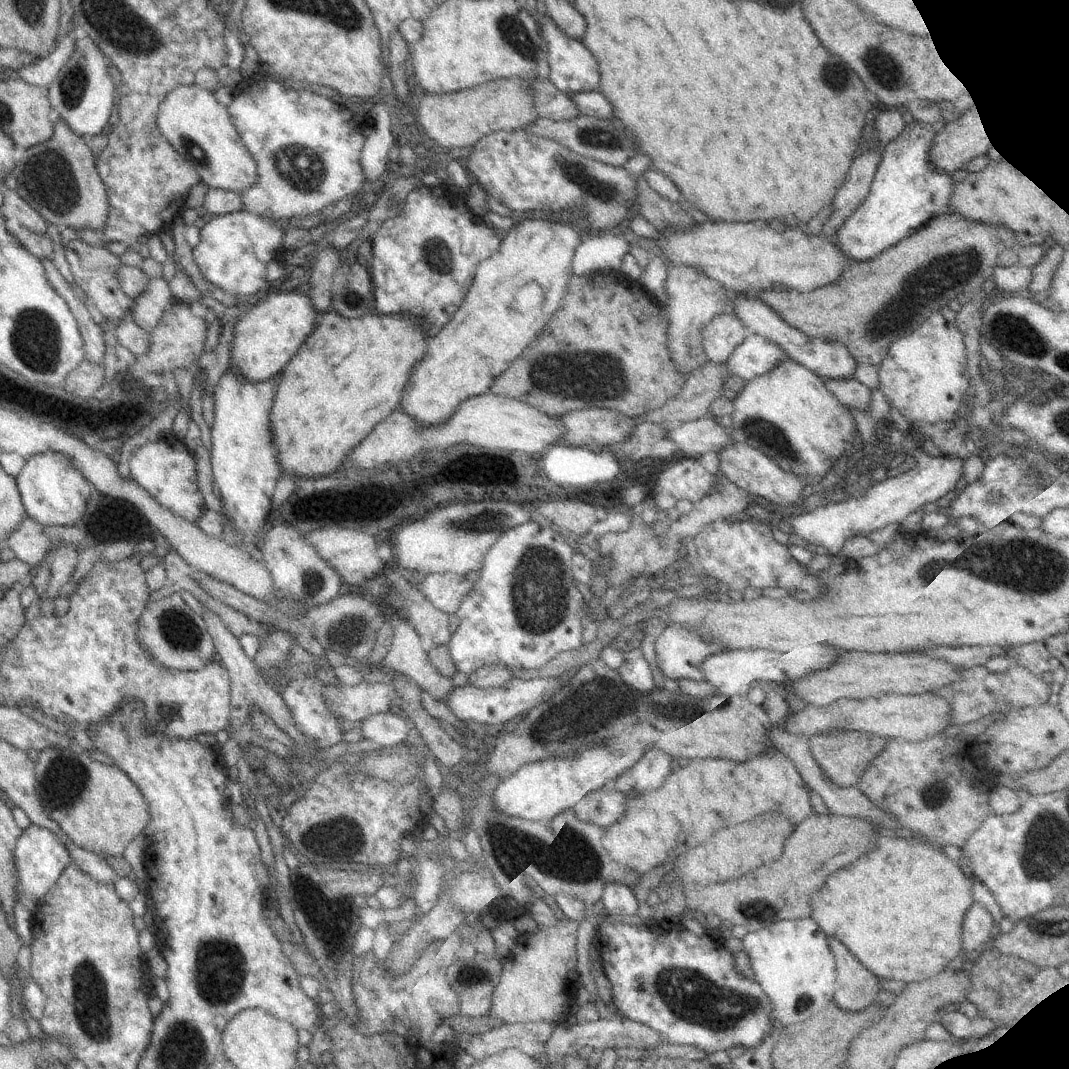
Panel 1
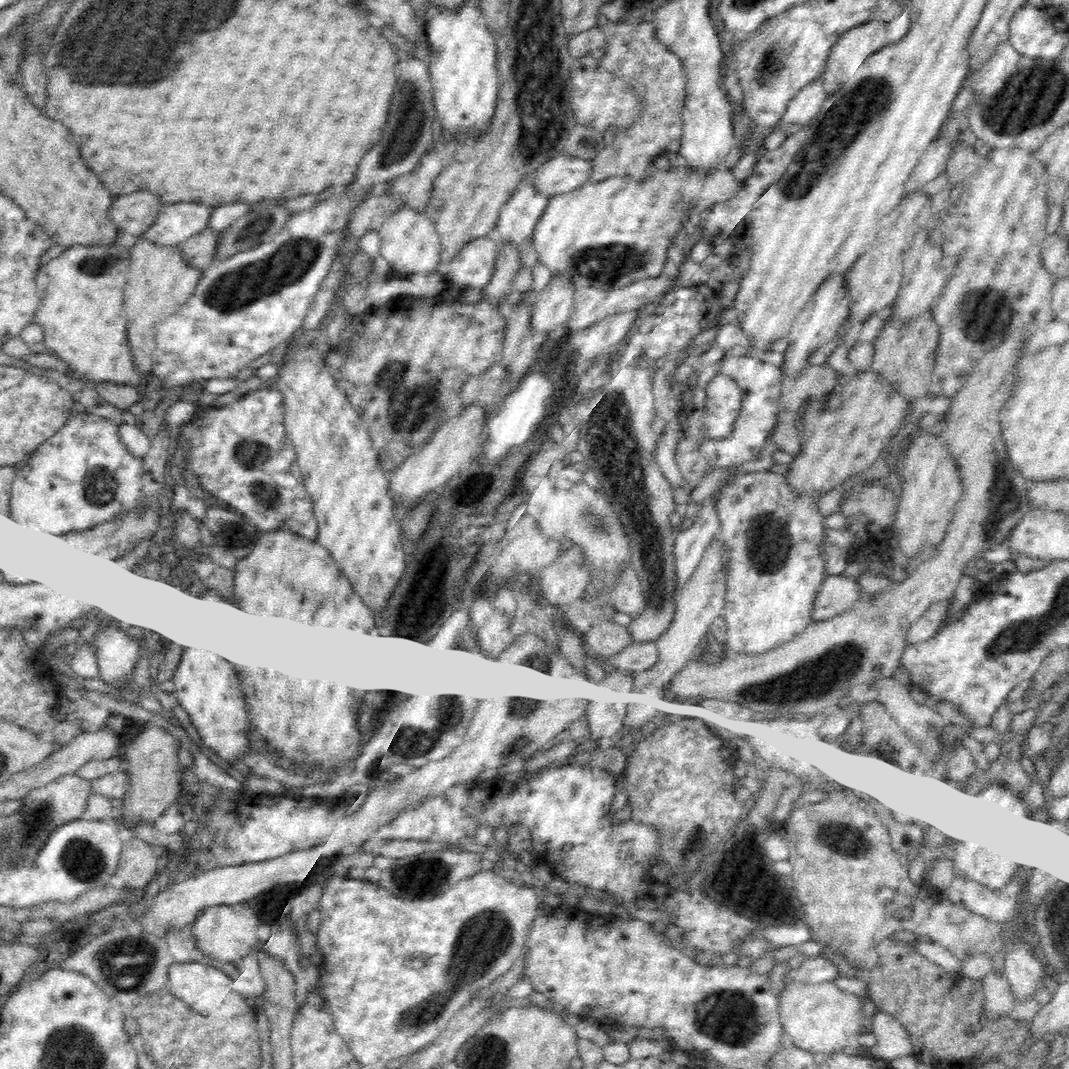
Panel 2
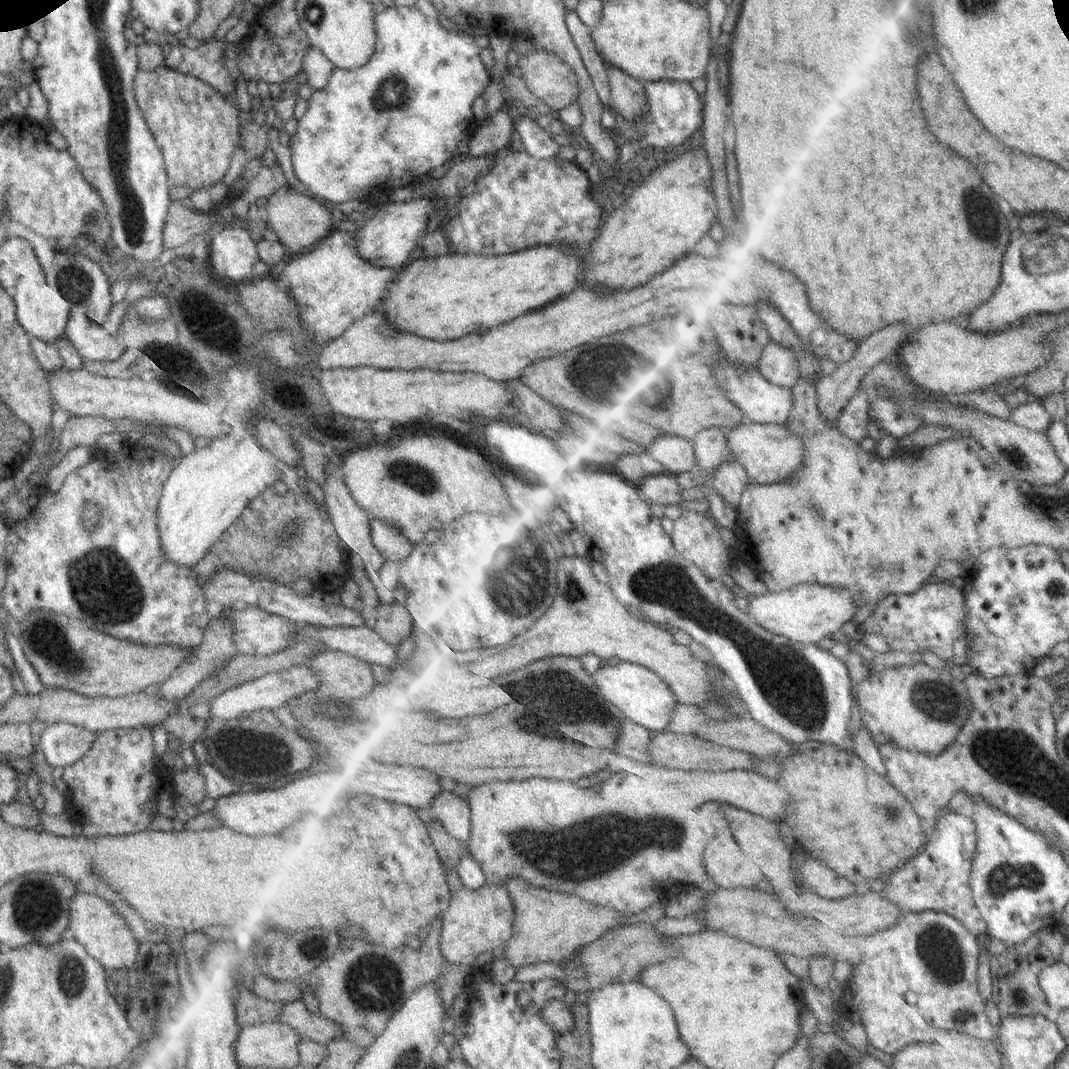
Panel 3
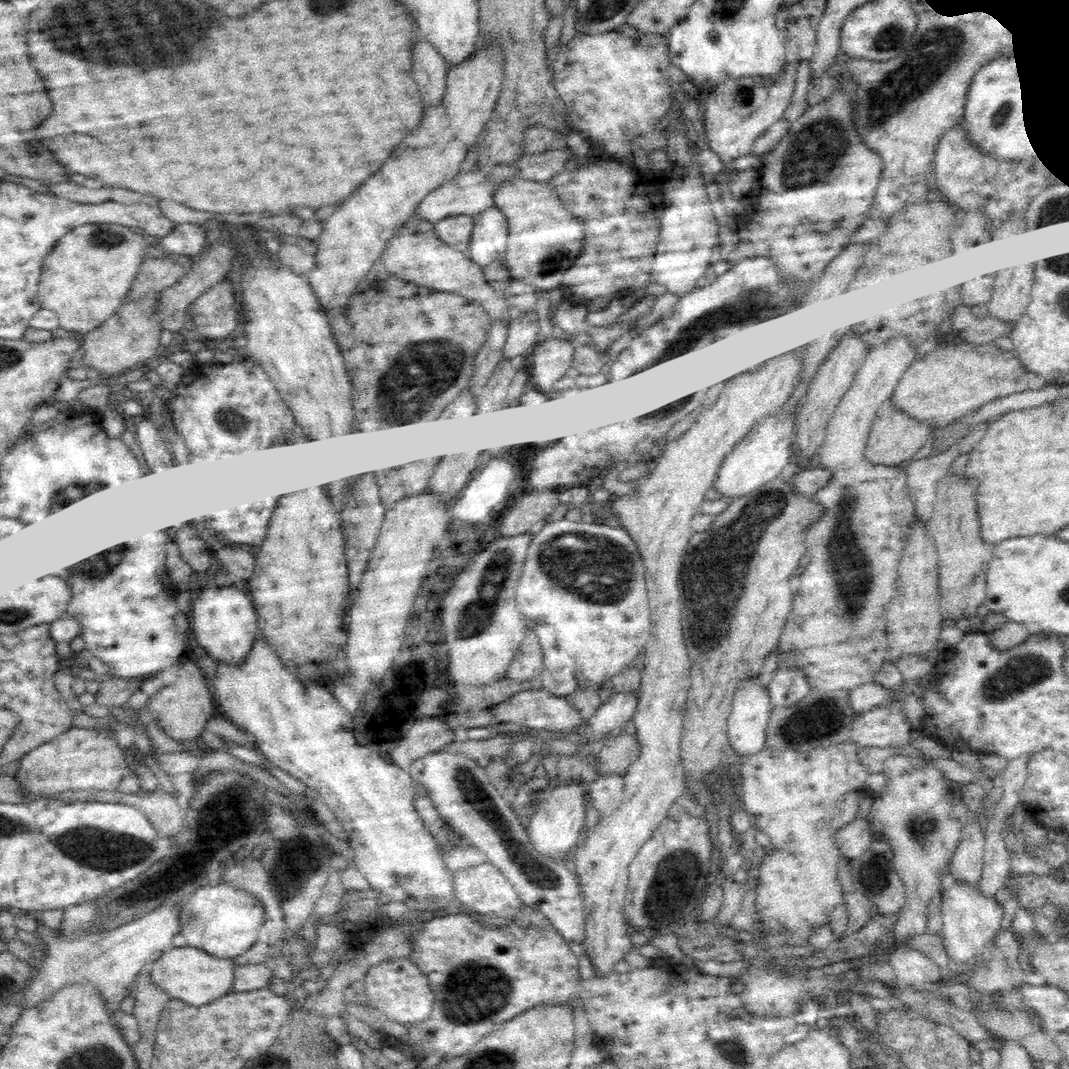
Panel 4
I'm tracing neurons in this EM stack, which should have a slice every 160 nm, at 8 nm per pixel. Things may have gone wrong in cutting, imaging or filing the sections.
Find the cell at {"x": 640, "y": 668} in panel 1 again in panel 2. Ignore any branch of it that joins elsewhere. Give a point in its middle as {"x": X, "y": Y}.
{"x": 774, "y": 542}

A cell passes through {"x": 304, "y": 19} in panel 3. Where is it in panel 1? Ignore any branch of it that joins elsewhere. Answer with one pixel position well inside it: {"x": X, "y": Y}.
{"x": 190, "y": 118}

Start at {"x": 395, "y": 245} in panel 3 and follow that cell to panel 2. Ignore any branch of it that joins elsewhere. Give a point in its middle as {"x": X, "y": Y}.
{"x": 207, "y": 686}

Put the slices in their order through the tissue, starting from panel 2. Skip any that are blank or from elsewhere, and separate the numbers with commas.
2, 1, 4, 3

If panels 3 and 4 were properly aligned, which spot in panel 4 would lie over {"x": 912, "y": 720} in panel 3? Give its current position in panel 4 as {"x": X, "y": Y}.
{"x": 819, "y": 192}

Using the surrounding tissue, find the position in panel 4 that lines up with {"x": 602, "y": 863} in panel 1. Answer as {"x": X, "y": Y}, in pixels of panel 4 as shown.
{"x": 849, "y": 684}

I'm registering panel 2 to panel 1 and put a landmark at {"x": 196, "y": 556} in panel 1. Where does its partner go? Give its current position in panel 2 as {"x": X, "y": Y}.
{"x": 366, "y": 827}

